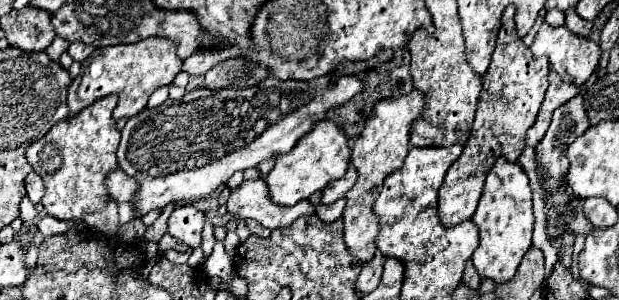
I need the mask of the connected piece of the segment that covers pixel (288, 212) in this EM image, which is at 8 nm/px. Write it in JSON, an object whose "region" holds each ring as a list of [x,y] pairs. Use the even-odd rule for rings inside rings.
{"region":[[[256,179],[256,181],[244,181],[238,189],[230,193],[228,211],[238,219],[248,219],[248,217],[256,219],[262,227],[274,231],[290,227],[300,215],[314,213],[316,205],[310,203],[308,199],[292,207],[276,205],[268,195],[268,185],[262,179]]]}

